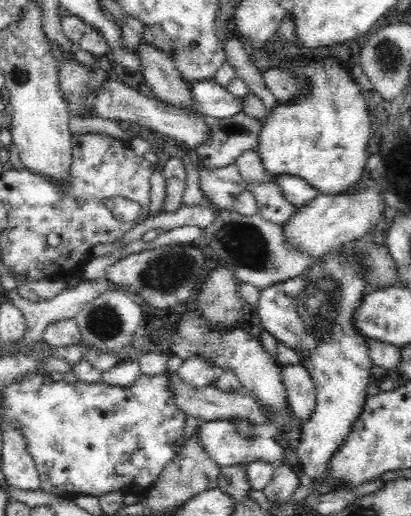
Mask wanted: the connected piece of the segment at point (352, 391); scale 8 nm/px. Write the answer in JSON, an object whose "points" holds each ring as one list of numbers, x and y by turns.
{"points":[[352,252,341,254,325,254,306,273,297,278,287,279,260,290,256,301,258,316,263,329,282,343,293,349,301,360,300,364,310,371,316,386,316,407,314,413,302,425,302,437,296,449,302,471,311,480,320,480,324,473,324,465,336,453,336,449,345,441,349,430,360,415,367,399,370,370,373,367,369,357,369,344,362,336,356,335,352,328,352,313,356,303,360,301,367,288,362,282,362,274,358,264,352,258]]}

